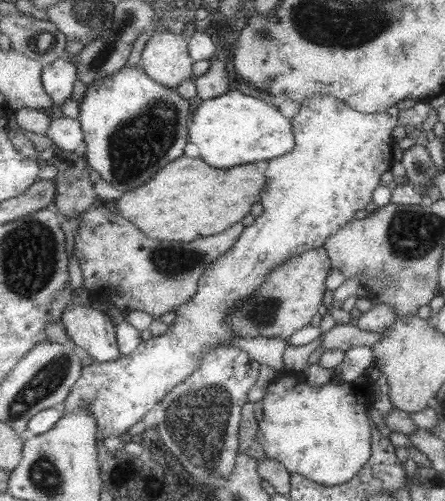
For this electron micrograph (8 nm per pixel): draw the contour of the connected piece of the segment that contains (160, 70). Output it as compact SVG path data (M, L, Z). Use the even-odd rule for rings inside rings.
M169 31L153 33L144 44L137 66L143 67L146 73L176 89L182 81L194 79L194 60L189 49L192 35Z

